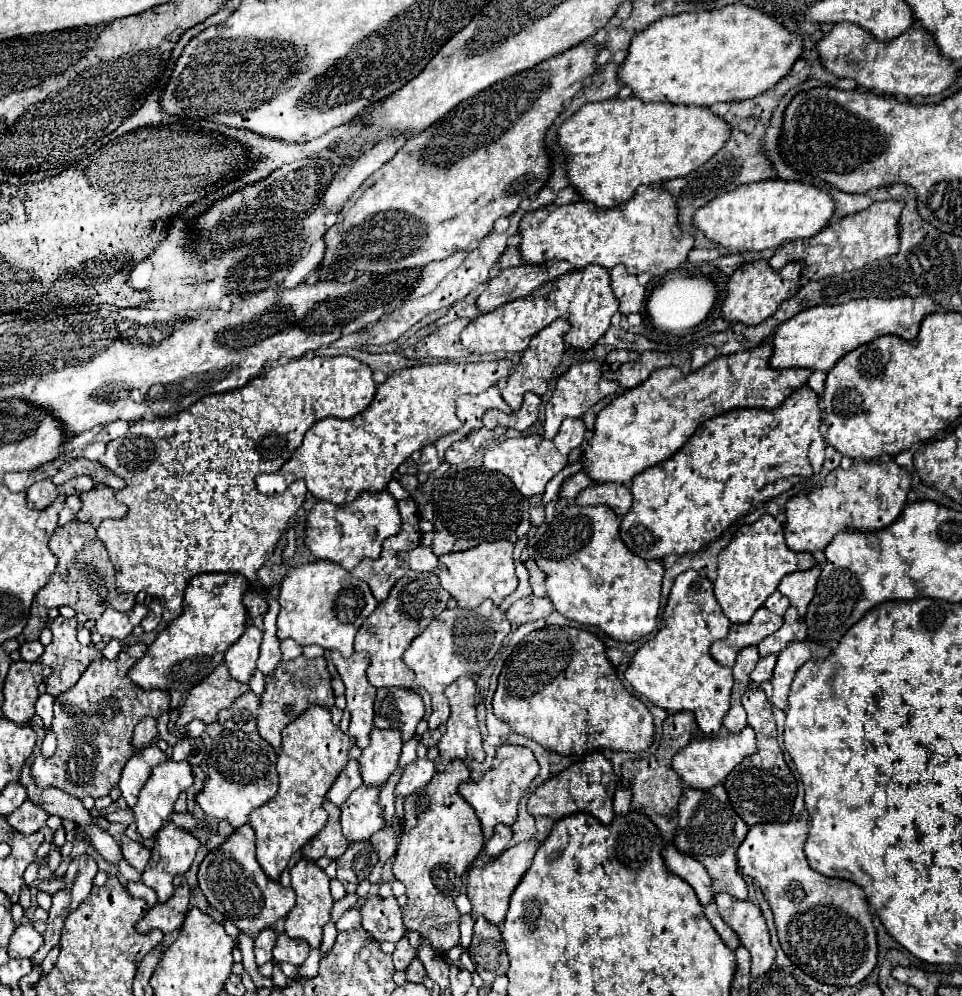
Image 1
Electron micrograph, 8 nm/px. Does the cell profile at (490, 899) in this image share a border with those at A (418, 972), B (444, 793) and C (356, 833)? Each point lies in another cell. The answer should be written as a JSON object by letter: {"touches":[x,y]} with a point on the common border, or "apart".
{"A":"apart","B":{"touches":[465,876]},"C":"apart"}

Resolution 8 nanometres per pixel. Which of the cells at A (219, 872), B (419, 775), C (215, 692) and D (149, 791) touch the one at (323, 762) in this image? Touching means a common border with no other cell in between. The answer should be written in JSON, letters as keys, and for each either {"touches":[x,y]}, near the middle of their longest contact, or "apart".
{"A":{"touches":[256,856]},"B":"apart","C":"apart","D":"apart"}

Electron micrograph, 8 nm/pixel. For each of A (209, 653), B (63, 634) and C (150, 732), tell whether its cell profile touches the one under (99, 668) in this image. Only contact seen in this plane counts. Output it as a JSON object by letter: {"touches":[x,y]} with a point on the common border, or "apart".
{"A":{"touches":[139,685]},"B":{"touches":[79,677]},"C":{"touches":[136,726]}}

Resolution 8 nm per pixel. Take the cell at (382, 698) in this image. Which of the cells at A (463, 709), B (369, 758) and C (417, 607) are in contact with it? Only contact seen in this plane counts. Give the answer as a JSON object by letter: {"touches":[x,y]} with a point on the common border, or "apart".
{"A":"apart","B":{"touches":[392,728]},"C":{"touches":[395,687]}}

